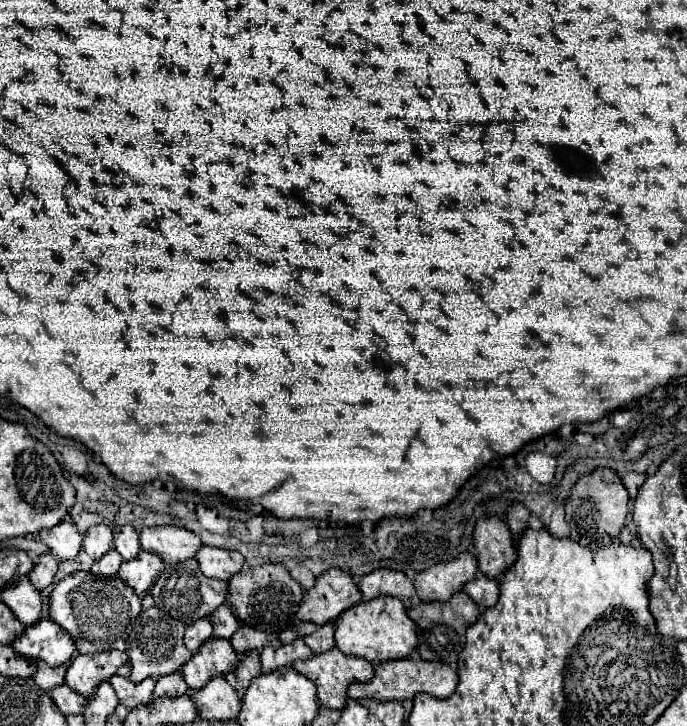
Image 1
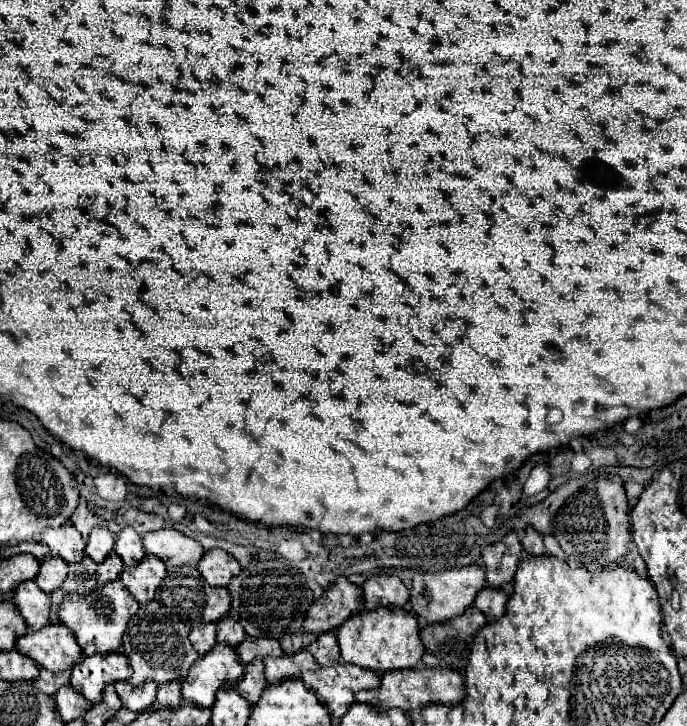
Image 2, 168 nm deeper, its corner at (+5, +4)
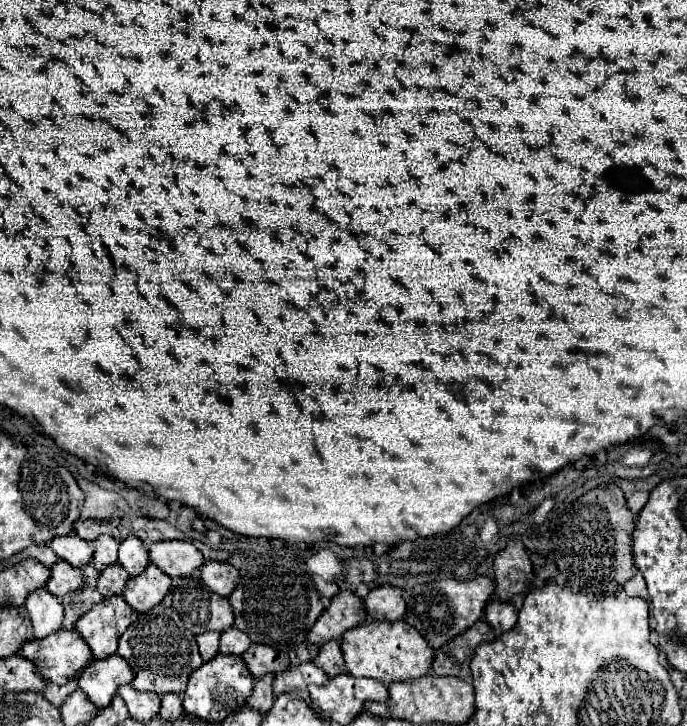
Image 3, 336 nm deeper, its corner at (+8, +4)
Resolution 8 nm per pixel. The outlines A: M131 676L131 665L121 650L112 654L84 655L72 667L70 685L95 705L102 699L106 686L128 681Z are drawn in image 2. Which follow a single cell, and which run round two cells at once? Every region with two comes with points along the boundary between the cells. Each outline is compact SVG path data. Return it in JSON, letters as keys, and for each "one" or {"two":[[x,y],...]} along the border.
{"A":"one"}

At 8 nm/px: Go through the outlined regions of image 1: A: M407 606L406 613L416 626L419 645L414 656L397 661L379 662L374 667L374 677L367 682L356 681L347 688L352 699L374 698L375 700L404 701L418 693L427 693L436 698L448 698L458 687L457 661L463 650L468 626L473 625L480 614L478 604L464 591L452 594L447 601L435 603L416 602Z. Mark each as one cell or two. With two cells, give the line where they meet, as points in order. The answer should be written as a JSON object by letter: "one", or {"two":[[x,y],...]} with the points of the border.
{"A":{"two":[[414,656],[416,655],[424,660],[443,661],[456,669]]}}

